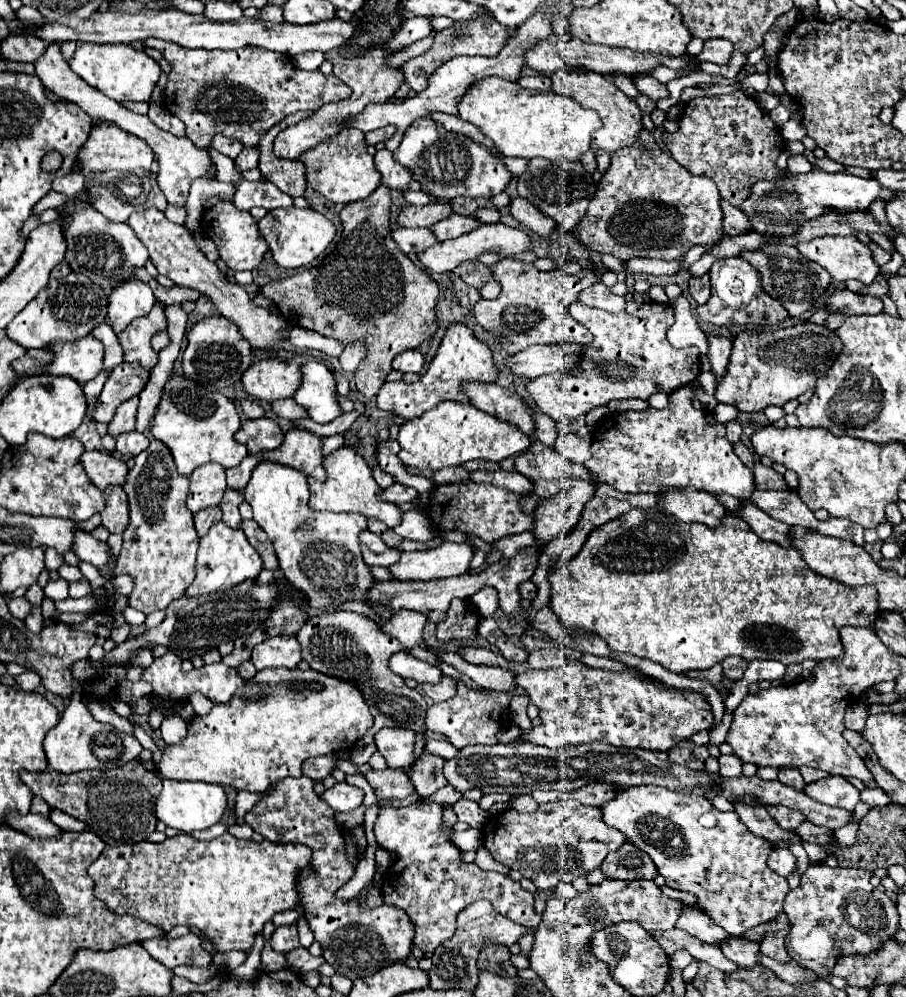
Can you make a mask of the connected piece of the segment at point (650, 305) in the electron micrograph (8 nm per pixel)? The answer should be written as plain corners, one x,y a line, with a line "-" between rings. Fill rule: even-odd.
576,301
570,305
570,313
594,335
592,343
586,345
574,369
542,375
526,385
538,409
556,423
562,419
572,421
612,399
636,397
646,401
654,393
672,393
700,375
698,347
674,349
666,339
666,331
674,323
674,309
670,305
646,301
638,307
636,315
630,315
626,311
608,313

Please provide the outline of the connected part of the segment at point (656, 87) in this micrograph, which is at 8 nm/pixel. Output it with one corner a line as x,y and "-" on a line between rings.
636,73
632,79
634,79
634,81
632,81
634,87
636,87
642,95
650,97
652,101
658,101
658,99
662,99
662,97
668,97
666,85
662,85
660,81
656,81
652,75
648,75
648,73

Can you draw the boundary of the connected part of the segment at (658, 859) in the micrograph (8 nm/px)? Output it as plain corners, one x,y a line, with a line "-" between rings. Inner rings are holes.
658,785
628,787
614,797
614,801
602,807
604,821
610,827
620,829
638,849
646,851
658,867
658,873
666,879
666,885
678,891
688,891
698,897
696,907
702,909
716,925
734,937
742,937
744,931
762,923
774,921
782,913
782,901
788,893
786,877
780,877
768,867
766,839
750,837
746,825
738,821
736,813
720,813
706,797
670,791

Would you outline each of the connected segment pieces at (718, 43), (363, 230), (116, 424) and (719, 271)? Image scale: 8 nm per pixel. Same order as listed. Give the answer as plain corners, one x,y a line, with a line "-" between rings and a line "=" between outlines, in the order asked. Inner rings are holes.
708,39
704,43
702,53
698,55
698,63
702,61
710,61
710,63
718,63
724,65
730,59
730,53
734,51
732,43
726,39
=
380,185
366,199
344,205
338,213
342,237
336,249
318,265
262,287
262,295
276,303
288,323
346,345
360,339
366,343
366,359
354,373
356,389
366,399
378,395
398,353
418,349
436,331
434,303
438,299
438,283
394,245
388,221
390,205
390,189
386,185
-
342,303
352,303
352,307
346,309
=
132,397
132,399
124,401
124,403
116,409
112,421
108,423
108,433
110,433
112,437
116,437
118,433
130,433
130,431
134,431
136,411
138,411
138,397
=
740,257
720,259
710,267
710,281
712,281
712,297
696,307
700,319
714,323
716,327
730,327
730,325
774,325
784,321
786,309
782,303
774,301
768,293
762,291
762,283
758,271

